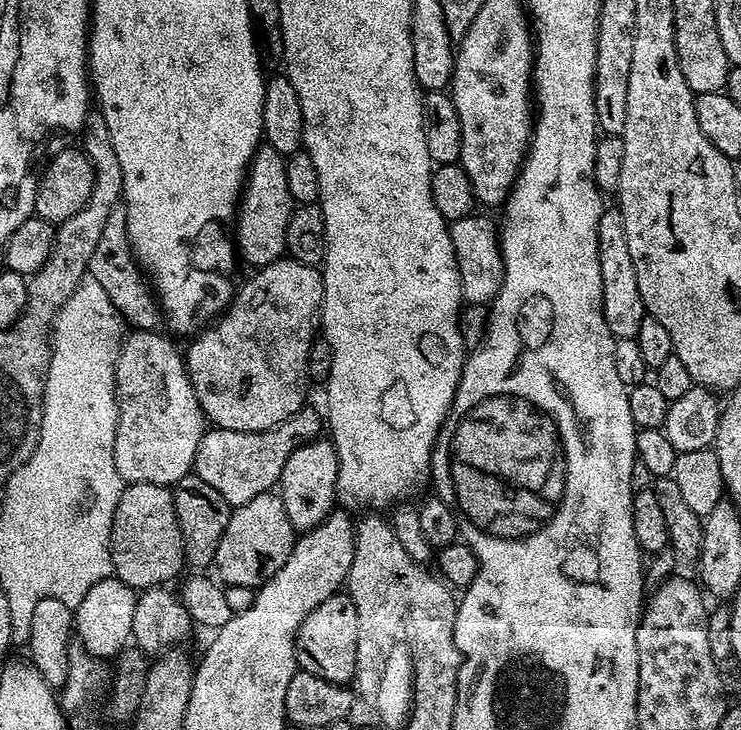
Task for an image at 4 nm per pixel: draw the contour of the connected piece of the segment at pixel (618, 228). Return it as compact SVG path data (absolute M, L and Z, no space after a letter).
M606 210L600 215L598 222L598 258L602 266L602 310L606 318L606 326L610 326L612 335L617 340L635 340L638 325L646 315L642 294L638 294L638 278L634 274L634 262L630 262L630 246L626 246L626 226L622 222L619 210Z

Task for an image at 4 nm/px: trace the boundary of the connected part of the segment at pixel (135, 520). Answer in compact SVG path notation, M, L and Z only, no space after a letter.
M128 484L112 519L112 571L133 590L167 585L186 568L182 530L174 510L172 488L163 484Z

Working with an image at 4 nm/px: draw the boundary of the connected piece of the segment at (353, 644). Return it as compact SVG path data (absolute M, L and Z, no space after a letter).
M337 594L326 598L302 622L296 635L296 663L301 669L326 682L347 685L355 674L358 658L358 610L351 596Z

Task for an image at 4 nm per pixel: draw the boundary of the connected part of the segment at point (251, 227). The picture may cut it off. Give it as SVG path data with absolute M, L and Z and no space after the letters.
M261 143L256 149L252 164L248 168L248 179L240 197L238 211L234 217L234 240L238 252L253 269L265 268L286 252L286 226L290 226L290 214L294 201L290 186L286 182L286 157L274 146Z

